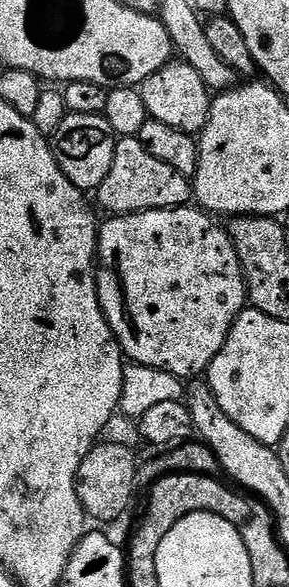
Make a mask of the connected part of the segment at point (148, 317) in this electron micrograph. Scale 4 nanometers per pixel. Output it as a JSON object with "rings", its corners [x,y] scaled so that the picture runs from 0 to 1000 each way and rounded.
{"rings":[[[682,351],[391,365],[374,373],[336,397],[336,436],[343,443],[377,443],[391,458],[419,457],[433,518],[405,518],[419,497],[377,491],[349,525],[391,532],[377,554],[422,601],[457,618],[564,630],[595,641],[682,644],[720,635],[744,603],[772,596],[772,583],[813,542],[855,523],[848,468],[789,394],[768,383],[761,388],[734,366]]]}

